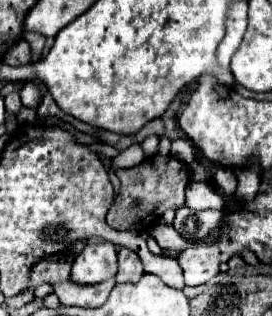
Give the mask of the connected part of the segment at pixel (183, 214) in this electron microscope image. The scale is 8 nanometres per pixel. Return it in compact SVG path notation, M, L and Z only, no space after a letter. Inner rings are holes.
M183 206L175 214L175 230L185 240L201 240L221 224L223 224L223 210L191 210Z

